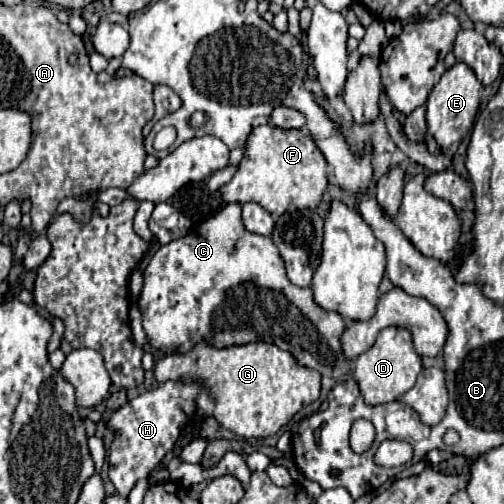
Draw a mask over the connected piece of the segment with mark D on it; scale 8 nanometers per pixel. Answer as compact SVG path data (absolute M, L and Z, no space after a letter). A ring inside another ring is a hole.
M385 327L379 333L375 345L355 359L353 377L365 397L365 403L367 405L381 405L381 403L397 401L399 395L407 393L415 385L417 375L421 371L423 371L421 357L417 355L417 351L413 347L411 333L403 327Z

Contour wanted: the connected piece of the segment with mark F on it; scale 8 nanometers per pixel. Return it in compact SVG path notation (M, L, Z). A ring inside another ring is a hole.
M261 125L251 131L247 153L241 159L235 177L221 187L221 193L225 203L259 203L271 215L283 215L287 211L319 207L327 185L327 161L311 137L305 137L299 129L285 131Z

